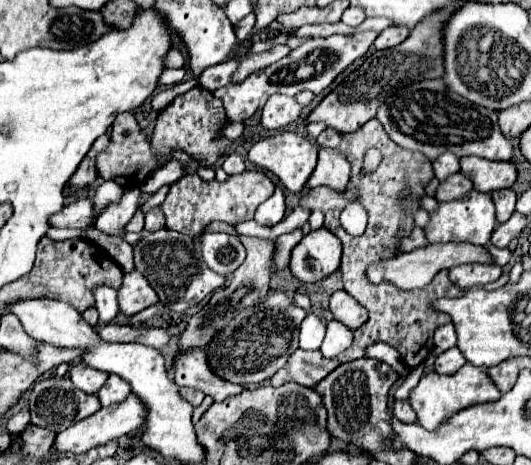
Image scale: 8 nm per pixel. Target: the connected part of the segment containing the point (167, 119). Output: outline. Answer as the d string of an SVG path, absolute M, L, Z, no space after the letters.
M194 87L188 93L176 97L164 111L160 111L154 133L150 137L154 155L158 159L158 167L164 167L174 151L184 151L192 159L204 165L214 165L222 157L222 153L232 145L232 141L218 137L224 125L226 125L226 113L222 101L216 99L210 91L202 87Z

